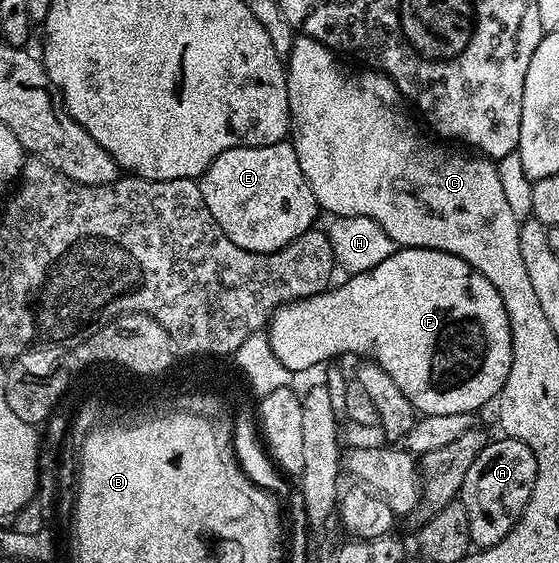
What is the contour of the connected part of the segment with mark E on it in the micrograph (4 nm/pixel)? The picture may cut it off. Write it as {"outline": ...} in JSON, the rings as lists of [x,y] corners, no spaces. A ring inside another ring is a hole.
{"outline":[[[281,139],[267,145],[223,149],[198,178],[200,194],[216,225],[238,247],[251,253],[273,253],[313,228],[318,214],[316,196],[298,163],[295,147]]]}

